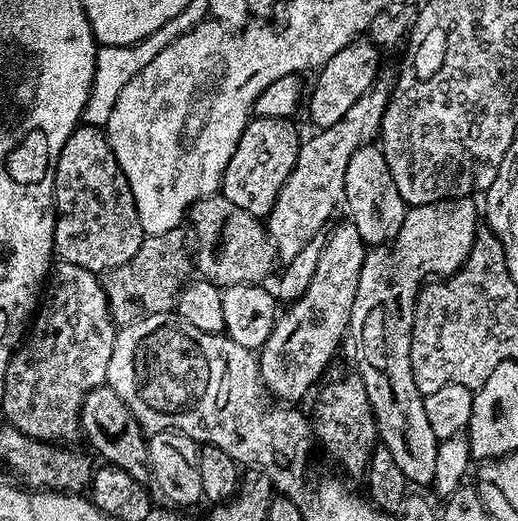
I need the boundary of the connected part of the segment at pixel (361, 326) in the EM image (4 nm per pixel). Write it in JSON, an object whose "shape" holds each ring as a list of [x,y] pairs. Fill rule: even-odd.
{"shape":[[[467,196],[408,207],[405,222],[390,245],[372,247],[364,255],[361,278],[357,282],[357,298],[353,298],[350,331],[359,332],[359,341],[355,344],[355,364],[359,367],[357,375],[367,391],[382,447],[393,454],[401,474],[405,474],[412,485],[430,485],[434,481],[440,442],[433,434],[433,426],[429,426],[423,405],[424,397],[417,390],[417,382],[413,382],[411,331],[415,321],[415,301],[419,299],[420,291],[429,278],[449,277],[466,263],[473,250],[475,233],[481,228],[481,208],[475,202]]]}

